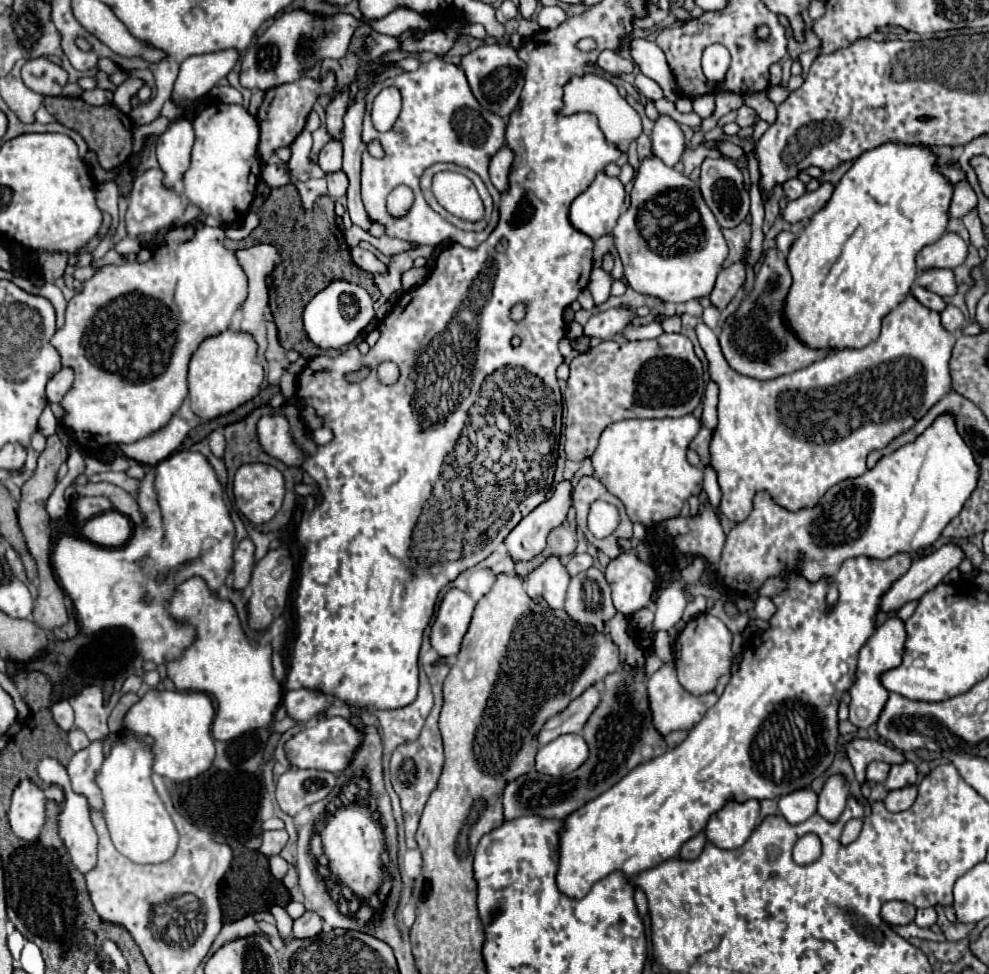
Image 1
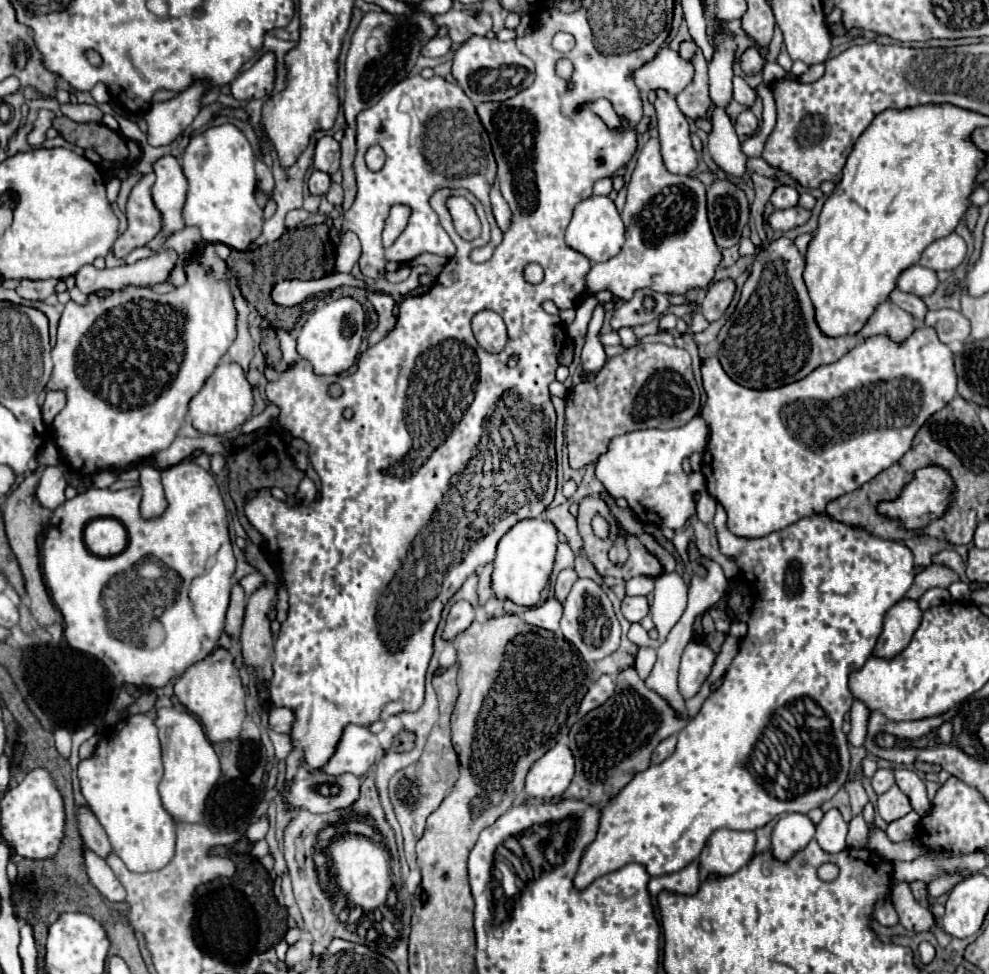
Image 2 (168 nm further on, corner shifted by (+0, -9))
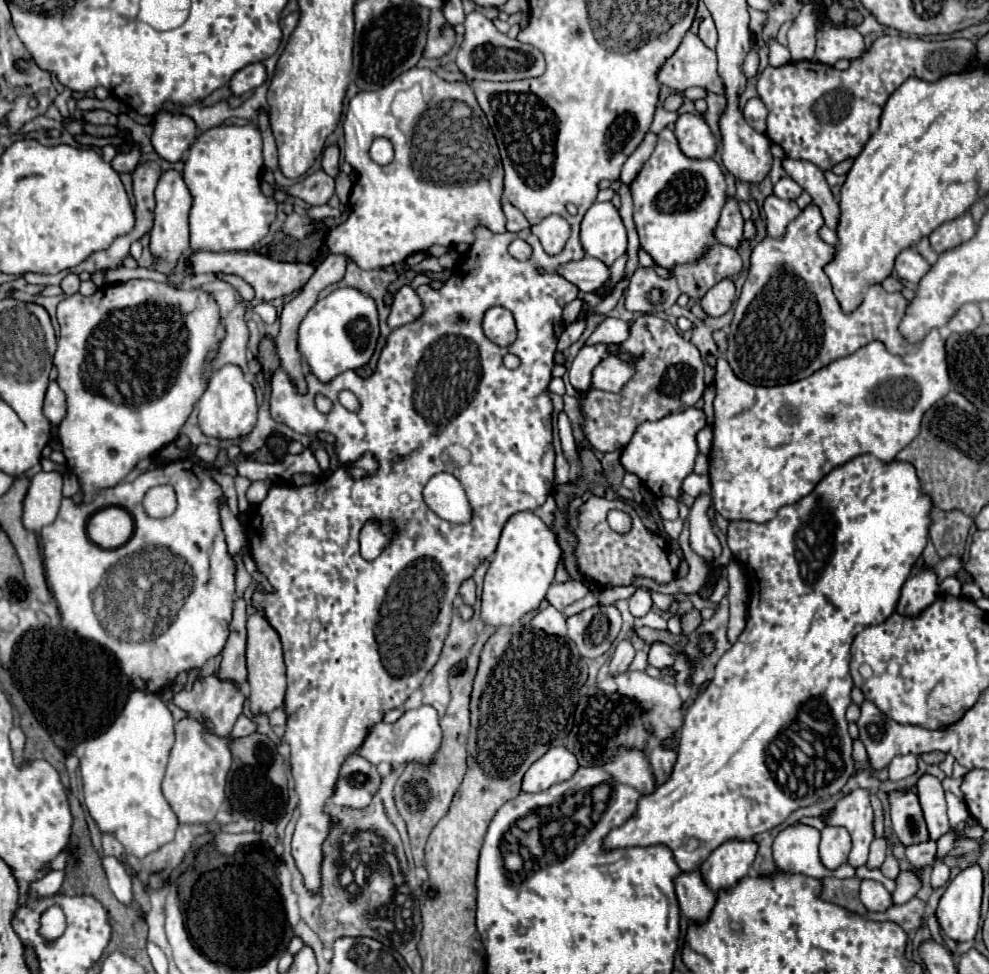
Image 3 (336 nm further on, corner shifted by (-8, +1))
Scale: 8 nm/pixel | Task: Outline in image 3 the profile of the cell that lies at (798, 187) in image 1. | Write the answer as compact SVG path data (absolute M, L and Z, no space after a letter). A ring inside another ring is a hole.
M782 177L776 185L774 185L774 195L780 199L798 199L802 193L802 187L790 179L790 177Z

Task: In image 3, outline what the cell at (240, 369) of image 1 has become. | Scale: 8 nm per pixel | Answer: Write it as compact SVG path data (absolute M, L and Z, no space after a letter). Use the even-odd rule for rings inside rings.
M224 365L214 371L204 395L196 403L198 407L198 425L204 435L218 439L236 439L244 433L250 433L257 420L258 403L252 383L246 381L242 369L238 365Z

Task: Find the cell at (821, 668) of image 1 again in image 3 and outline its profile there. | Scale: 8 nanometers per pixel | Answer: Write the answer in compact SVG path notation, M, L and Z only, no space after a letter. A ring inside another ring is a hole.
M860 455L852 461L848 461L842 467L836 467L832 473L828 473L816 489L802 497L794 505L786 505L778 511L778 515L766 523L750 523L750 521L732 521L728 525L728 547L734 553L734 557L748 569L750 579L750 605L748 605L748 621L746 629L738 637L738 641L732 645L730 651L726 651L718 665L714 679L706 687L704 693L700 693L694 701L694 705L684 715L684 725L680 729L680 741L678 741L678 759L674 763L674 769L662 785L656 785L656 789L638 801L636 813L620 827L612 829L604 839L604 849L624 849L624 847L650 847L650 845L666 845L674 853L674 861L682 871L698 869L704 859L724 841L728 839L752 839L754 835L768 831L786 817L798 809L808 807L820 799L832 797L840 793L840 789L846 785L850 775L854 773L854 761L852 761L852 737L848 733L848 721L846 721L846 709L852 703L850 691L854 687L850 677L850 645L854 637L864 631L870 625L884 623L896 609L900 589L904 581L908 579L916 559L922 555L922 549L928 541L928 525L930 525L930 497L920 491L920 481L916 477L916 471L908 463L880 463L872 455ZM810 699L818 699L828 707L828 715L810 715L804 713L804 705Z

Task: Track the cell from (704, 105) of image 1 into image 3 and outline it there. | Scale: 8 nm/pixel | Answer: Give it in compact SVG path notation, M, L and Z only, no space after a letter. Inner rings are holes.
M712 17L704 19L700 23L700 33L698 37L704 41L704 45L708 45L708 49L714 49L716 47L716 41L718 41L718 33L716 33L716 27L714 27L714 21Z

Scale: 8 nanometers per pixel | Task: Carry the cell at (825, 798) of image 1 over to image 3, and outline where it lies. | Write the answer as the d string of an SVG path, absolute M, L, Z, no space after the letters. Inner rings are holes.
M826 825L822 829L822 841L820 841L820 859L822 865L828 869L836 869L842 863L846 863L850 853L850 837L846 829Z

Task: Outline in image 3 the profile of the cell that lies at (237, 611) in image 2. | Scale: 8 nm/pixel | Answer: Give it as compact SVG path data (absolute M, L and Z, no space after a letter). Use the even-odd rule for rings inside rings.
M242 597L234 601L234 619L228 643L222 651L218 675L220 679L232 679L238 685L246 679L246 603Z

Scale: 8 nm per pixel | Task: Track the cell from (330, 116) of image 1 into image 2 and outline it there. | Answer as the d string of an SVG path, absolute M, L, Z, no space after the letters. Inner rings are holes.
M324 137L316 143L314 169L324 171L328 175L340 169L340 143L338 141L334 141L332 137Z

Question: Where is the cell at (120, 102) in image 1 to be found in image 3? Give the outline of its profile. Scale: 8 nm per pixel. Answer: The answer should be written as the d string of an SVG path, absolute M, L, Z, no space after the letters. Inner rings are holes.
M88 111L82 115L82 119L92 125L118 125L118 117L110 111Z

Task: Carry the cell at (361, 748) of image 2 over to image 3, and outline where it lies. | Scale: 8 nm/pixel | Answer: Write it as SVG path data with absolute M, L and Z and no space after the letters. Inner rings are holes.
M422 705L420 709L406 711L396 723L376 723L368 731L368 737L364 739L362 747L358 749L358 755L370 761L372 765L378 765L382 761L386 763L410 763L420 761L428 763L434 753L440 747L440 725L438 725L438 713L430 705Z

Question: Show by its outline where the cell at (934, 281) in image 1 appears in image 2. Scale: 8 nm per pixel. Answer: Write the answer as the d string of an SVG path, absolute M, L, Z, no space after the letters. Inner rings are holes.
M912 265L912 267L908 267L900 273L900 277L896 281L896 287L904 293L924 297L924 295L934 293L934 289L938 287L938 277L936 277L936 271L932 271L932 269Z

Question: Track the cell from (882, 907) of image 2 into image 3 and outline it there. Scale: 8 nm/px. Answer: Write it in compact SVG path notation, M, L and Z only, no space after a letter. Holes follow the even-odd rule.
M862 879L860 899L868 911L886 911L888 907L894 905L892 895L884 889L884 885L878 881L870 881L870 879Z

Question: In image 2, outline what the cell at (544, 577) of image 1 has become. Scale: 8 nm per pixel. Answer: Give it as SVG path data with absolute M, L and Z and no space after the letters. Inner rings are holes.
M548 599L542 607L530 607L524 609L522 613L522 621L540 629L548 629L548 631L558 631L558 623L562 617L562 605L556 603L556 599Z

